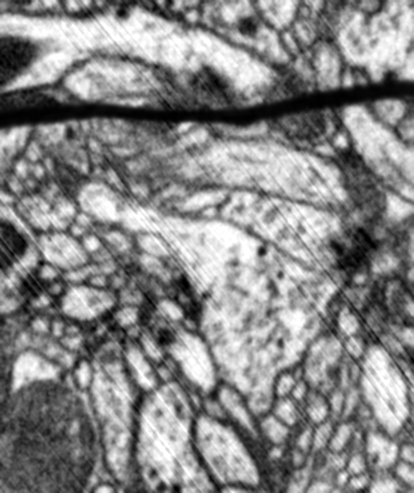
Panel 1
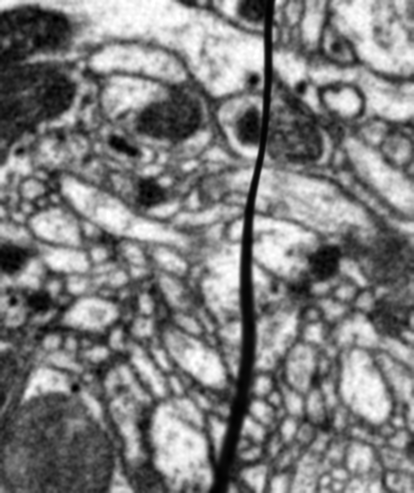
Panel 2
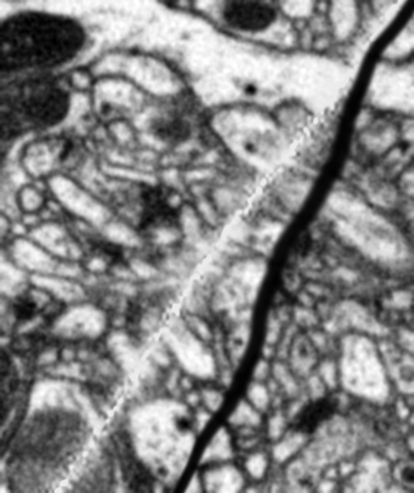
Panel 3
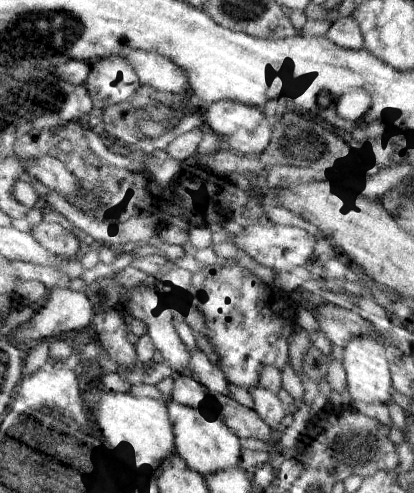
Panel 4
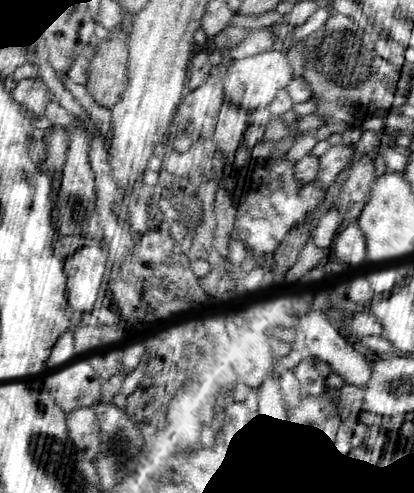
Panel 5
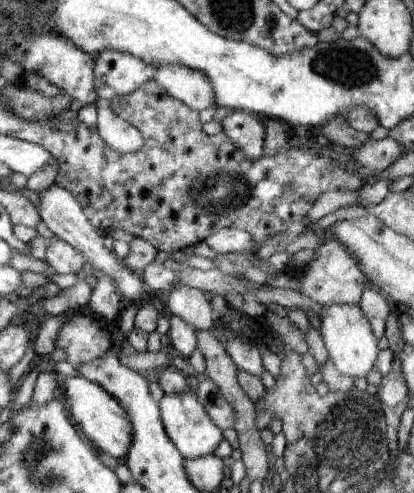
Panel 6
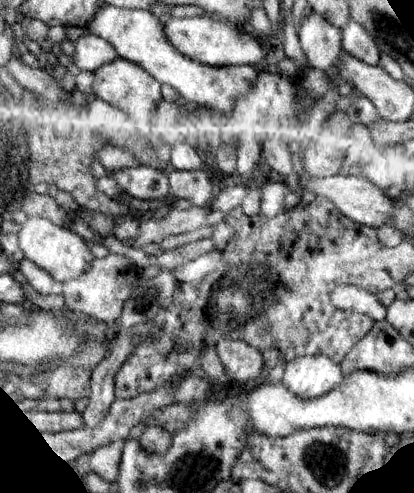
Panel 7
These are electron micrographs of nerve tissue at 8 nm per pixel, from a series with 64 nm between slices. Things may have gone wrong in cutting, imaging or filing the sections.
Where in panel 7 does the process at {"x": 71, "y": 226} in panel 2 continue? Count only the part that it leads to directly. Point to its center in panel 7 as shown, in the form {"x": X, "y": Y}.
{"x": 321, "y": 160}

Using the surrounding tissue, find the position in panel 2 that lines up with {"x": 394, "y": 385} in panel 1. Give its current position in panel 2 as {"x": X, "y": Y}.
{"x": 379, "y": 393}

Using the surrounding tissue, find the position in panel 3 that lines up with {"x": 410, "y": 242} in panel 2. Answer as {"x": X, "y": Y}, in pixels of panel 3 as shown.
{"x": 402, "y": 229}

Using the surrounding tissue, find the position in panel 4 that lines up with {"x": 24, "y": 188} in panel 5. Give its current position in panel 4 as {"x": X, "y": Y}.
{"x": 341, "y": 101}

